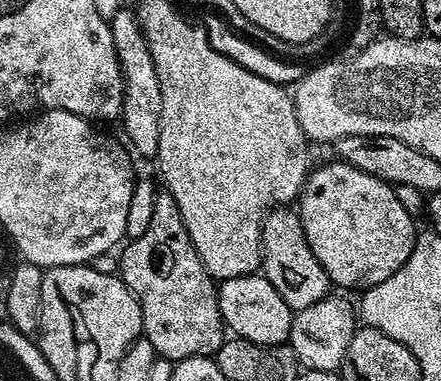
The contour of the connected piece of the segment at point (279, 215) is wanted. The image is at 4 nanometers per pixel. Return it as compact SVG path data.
M275 208L262 221L262 264L261 273L284 296L291 311L297 312L316 304L327 296L332 283L324 272L320 260L312 252L304 236L302 222L290 208Z

